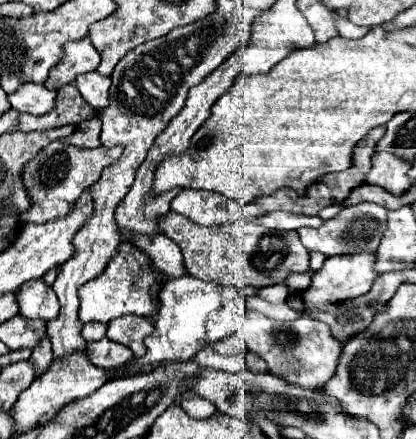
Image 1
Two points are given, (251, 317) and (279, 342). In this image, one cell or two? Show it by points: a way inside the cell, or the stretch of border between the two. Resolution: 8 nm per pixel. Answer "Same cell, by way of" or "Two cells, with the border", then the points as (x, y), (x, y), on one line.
Same cell, by way of (262, 335)

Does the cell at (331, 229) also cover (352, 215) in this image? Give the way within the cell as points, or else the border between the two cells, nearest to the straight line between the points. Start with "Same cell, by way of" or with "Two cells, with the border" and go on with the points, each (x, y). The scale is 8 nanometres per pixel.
Same cell, by way of (341, 224)

